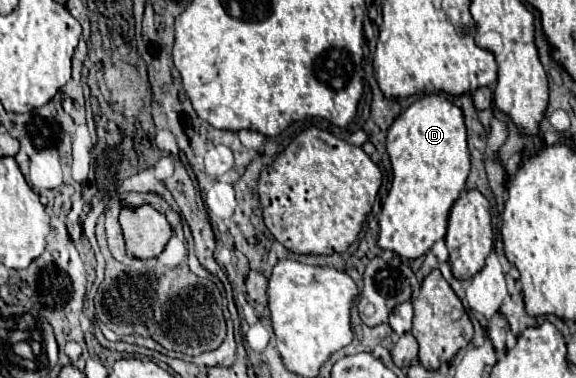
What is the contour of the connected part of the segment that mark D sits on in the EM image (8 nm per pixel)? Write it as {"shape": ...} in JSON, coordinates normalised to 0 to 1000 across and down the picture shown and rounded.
{"shape":[[[745,246],[727,257],[675,336],[672,405],[682,442],[682,484],[665,537],[665,563],[658,579],[661,595],[658,653],[679,659],[707,685],[724,685],[738,675],[755,638],[773,627],[783,542],[807,500],[807,474],[814,463],[814,399],[811,399],[811,347],[807,347],[804,294],[762,246]]]}

